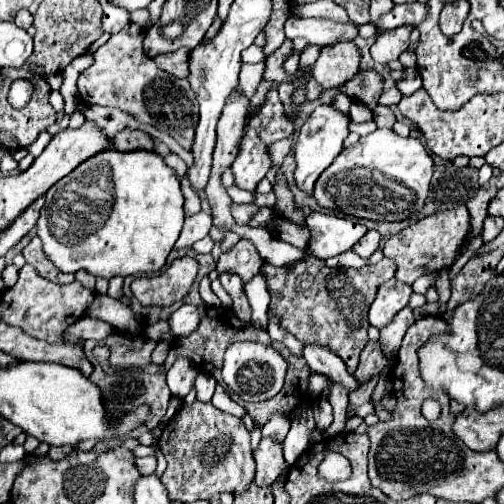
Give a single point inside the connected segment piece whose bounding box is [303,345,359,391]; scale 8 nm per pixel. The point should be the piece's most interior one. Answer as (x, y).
(320, 359)

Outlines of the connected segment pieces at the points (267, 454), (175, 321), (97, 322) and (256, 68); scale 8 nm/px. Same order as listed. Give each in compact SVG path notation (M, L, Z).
M273 437L261 439L259 447L255 449L255 463L257 463L255 485L259 487L273 485L279 479L279 475L287 473L289 469L289 463L283 457L283 441L277 441Z
M181 305L177 311L171 313L167 323L169 323L169 335L171 335L171 339L187 337L199 325L197 307L195 305Z
M81 317L77 319L73 325L67 327L65 335L67 339L73 343L75 339L93 339L93 341L103 341L107 339L115 329L107 323L107 321L101 321L101 319L95 319L95 317Z
M243 63L237 91L251 99L251 95L255 93L255 87L263 81L263 71L265 71L265 63Z

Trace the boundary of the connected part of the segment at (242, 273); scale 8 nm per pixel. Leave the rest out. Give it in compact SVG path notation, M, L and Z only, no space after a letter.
M241 239L229 253L221 253L217 273L235 273L244 283L249 282L261 268L261 257L251 241Z

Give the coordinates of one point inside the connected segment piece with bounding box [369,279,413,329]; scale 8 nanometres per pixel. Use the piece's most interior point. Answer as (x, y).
(393, 296)

